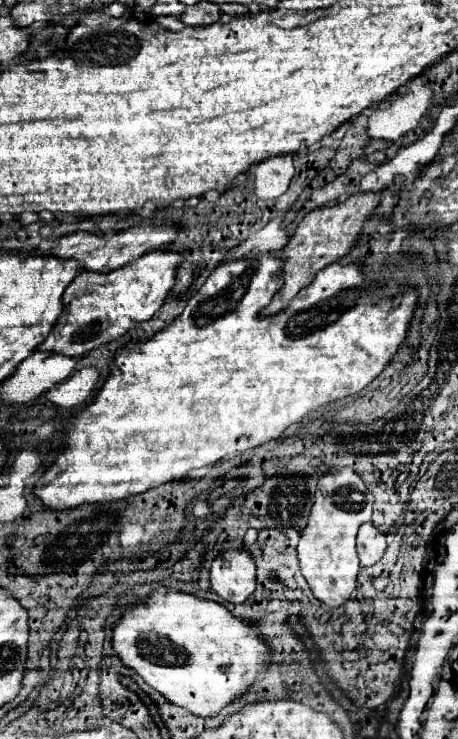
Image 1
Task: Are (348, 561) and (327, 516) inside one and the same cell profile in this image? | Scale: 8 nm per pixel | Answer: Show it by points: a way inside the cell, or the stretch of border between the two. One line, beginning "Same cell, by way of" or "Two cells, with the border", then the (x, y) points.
Same cell, by way of (331, 542)

